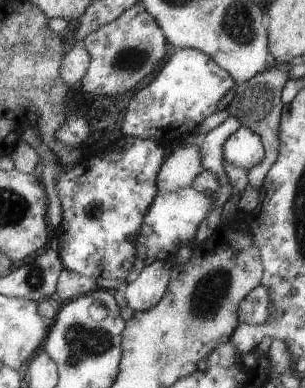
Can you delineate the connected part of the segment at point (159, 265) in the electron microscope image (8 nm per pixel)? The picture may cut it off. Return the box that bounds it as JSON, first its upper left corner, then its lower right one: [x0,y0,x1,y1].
[125,260,171,311]

